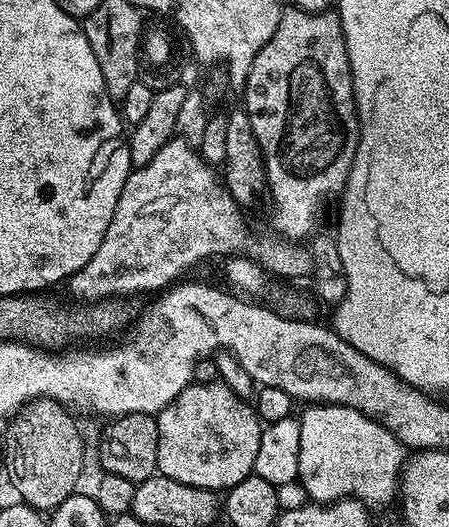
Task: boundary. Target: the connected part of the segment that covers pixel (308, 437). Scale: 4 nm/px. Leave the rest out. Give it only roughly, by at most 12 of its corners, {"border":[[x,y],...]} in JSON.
{"border":[[347,406],[299,414],[317,504],[394,505],[403,445]]}

